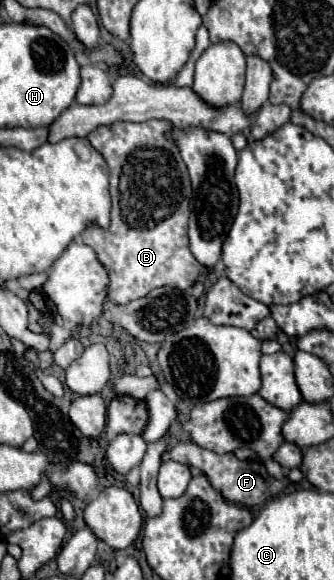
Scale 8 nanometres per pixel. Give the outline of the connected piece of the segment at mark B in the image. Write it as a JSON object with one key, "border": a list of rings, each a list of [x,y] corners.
{"border":[[[151,119],[149,123],[113,123],[113,125],[99,125],[97,129],[93,129],[89,133],[89,143],[105,157],[109,169],[111,169],[111,197],[113,197],[113,207],[111,207],[111,225],[109,229],[101,229],[99,225],[89,225],[83,233],[81,233],[81,241],[91,245],[99,259],[103,261],[103,265],[109,271],[111,283],[107,287],[107,301],[115,301],[117,305],[127,305],[139,297],[149,295],[149,291],[157,289],[157,287],[173,287],[179,291],[187,291],[193,287],[193,283],[197,281],[199,273],[203,271],[203,265],[199,265],[199,261],[193,257],[191,249],[189,249],[189,237],[187,237],[187,219],[189,219],[189,199],[191,199],[191,181],[189,181],[189,173],[187,167],[183,165],[183,159],[179,157],[179,149],[177,145],[173,145],[171,141],[165,139],[165,133],[171,129],[171,123],[167,121],[159,121],[159,119]]]}

